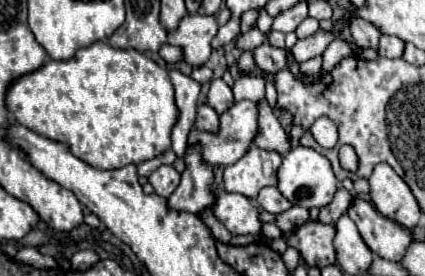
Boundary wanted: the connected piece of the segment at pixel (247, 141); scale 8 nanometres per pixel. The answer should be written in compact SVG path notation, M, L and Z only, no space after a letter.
M239 101L219 115L219 135L207 135L205 131L193 129L189 143L199 141L203 147L203 159L209 165L233 165L251 147L257 135L259 109L253 101Z

